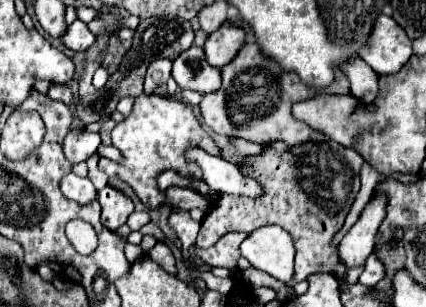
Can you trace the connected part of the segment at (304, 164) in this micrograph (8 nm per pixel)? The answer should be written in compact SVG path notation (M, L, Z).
M281 140L269 142L255 156L245 156L239 164L239 172L261 184L263 194L257 198L243 198L233 194L221 194L207 216L201 222L197 236L199 248L209 248L227 232L251 232L263 224L277 224L285 228L295 244L295 280L287 282L294 287L315 272L329 272L335 276L345 274L337 258L337 250L331 248L333 234L343 226L347 212L361 186L361 168L365 160L353 148L345 148L335 140L303 142L289 146Z

